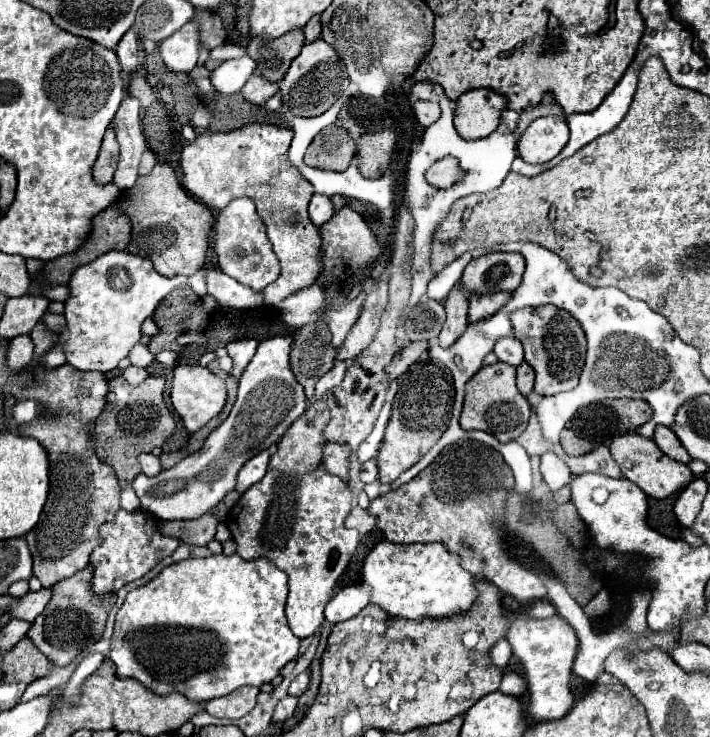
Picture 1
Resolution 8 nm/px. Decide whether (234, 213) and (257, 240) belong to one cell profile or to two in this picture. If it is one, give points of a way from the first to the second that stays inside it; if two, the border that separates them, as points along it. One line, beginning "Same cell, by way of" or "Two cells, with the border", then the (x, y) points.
Same cell, by way of (247, 221)

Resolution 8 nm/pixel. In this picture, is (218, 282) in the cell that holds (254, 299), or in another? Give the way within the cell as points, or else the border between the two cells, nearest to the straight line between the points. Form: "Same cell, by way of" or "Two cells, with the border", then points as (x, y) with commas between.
Same cell, by way of (240, 292)

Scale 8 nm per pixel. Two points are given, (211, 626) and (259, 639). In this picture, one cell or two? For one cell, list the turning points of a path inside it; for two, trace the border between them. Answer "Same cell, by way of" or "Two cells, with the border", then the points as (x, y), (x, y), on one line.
Same cell, by way of (235, 635)

